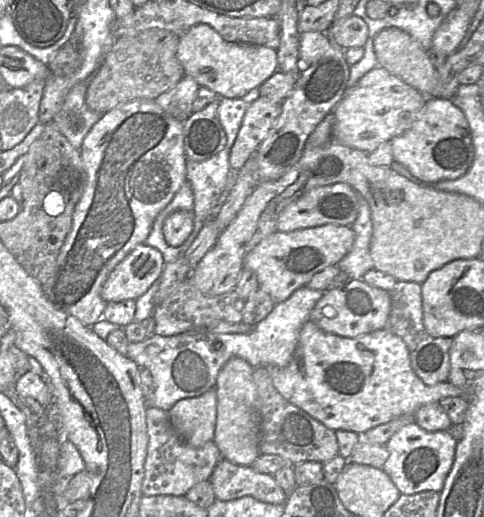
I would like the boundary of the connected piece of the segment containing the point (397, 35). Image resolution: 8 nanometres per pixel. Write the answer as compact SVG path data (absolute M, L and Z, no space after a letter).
M389 27L376 34L373 47L378 66L416 88L427 98L437 97L437 87L439 85L437 70L430 61L428 50L422 47L416 39L398 28Z

